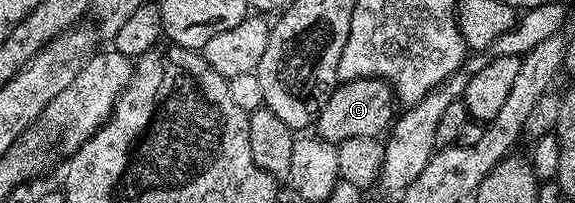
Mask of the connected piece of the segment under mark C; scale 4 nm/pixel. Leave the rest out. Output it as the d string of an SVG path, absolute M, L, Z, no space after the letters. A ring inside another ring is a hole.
M357 78L341 83L320 108L316 123L317 137L325 142L340 143L353 138L378 138L389 131L396 117L396 99L390 83L382 78Z

